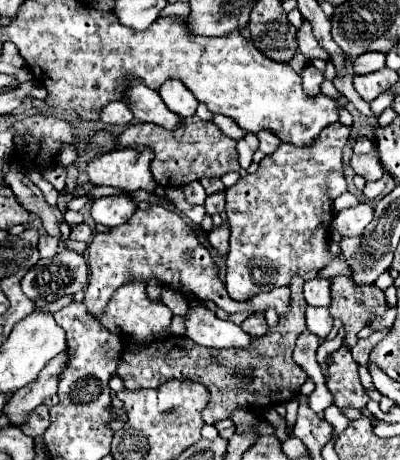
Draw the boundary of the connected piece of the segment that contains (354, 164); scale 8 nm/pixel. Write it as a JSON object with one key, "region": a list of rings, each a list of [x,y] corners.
{"region":[[[366,153],[366,155],[352,155],[350,159],[350,167],[362,175],[366,181],[378,181],[384,175],[382,163],[378,159],[376,153]]]}

